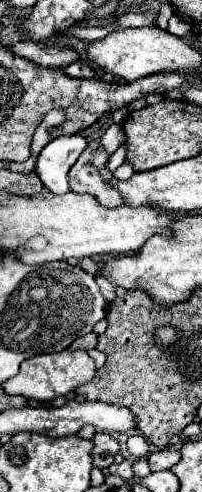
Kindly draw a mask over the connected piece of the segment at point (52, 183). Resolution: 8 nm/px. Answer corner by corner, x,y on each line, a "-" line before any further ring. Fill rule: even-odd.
83,135
55,137
47,147
43,147
37,159
35,173
51,193
65,195
71,191
67,183
67,173
85,147
87,147
87,139

